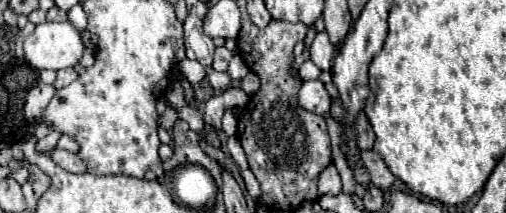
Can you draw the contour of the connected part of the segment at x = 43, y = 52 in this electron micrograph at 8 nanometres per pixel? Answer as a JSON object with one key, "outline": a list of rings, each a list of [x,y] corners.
{"outline":[[[43,22],[23,44],[27,62],[37,70],[73,68],[83,52],[81,32],[71,22]]]}

